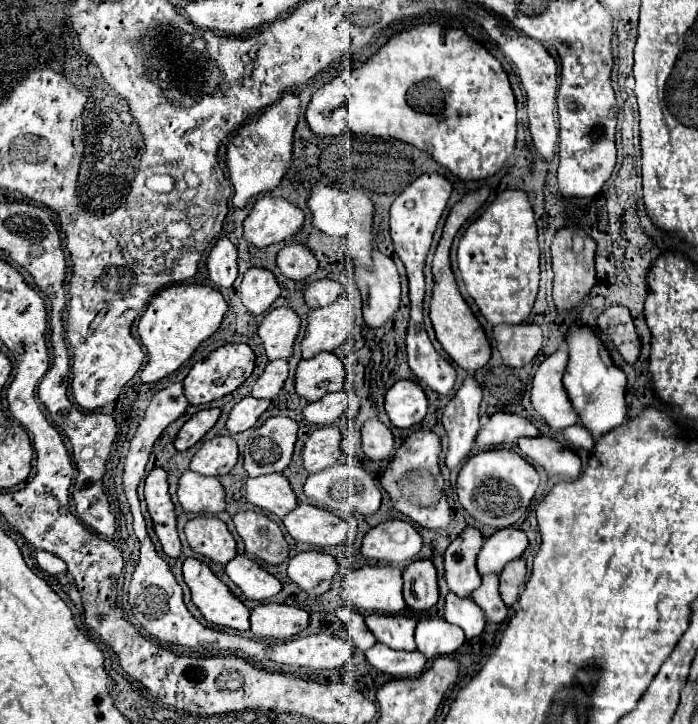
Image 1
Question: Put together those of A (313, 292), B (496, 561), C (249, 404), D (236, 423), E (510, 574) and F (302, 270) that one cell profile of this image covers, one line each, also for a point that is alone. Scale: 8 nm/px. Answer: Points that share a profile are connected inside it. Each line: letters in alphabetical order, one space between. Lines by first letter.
A
B
C D
E
F

